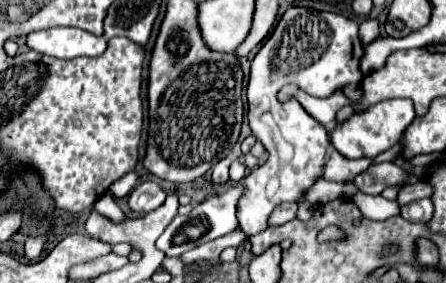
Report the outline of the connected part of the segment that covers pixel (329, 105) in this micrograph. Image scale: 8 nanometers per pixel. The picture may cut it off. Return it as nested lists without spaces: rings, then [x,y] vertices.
[[[289,84],[280,90],[278,98],[280,101],[283,101],[289,97],[294,97],[299,101],[299,103],[303,105],[303,109],[305,109],[309,115],[313,115],[317,121],[321,121],[323,127],[327,127],[327,129],[333,127],[335,113],[337,113],[341,107],[349,105],[349,99],[345,97],[342,90],[336,91],[331,97],[327,97],[327,99],[317,99],[317,97],[311,97],[311,95],[296,85]]]

